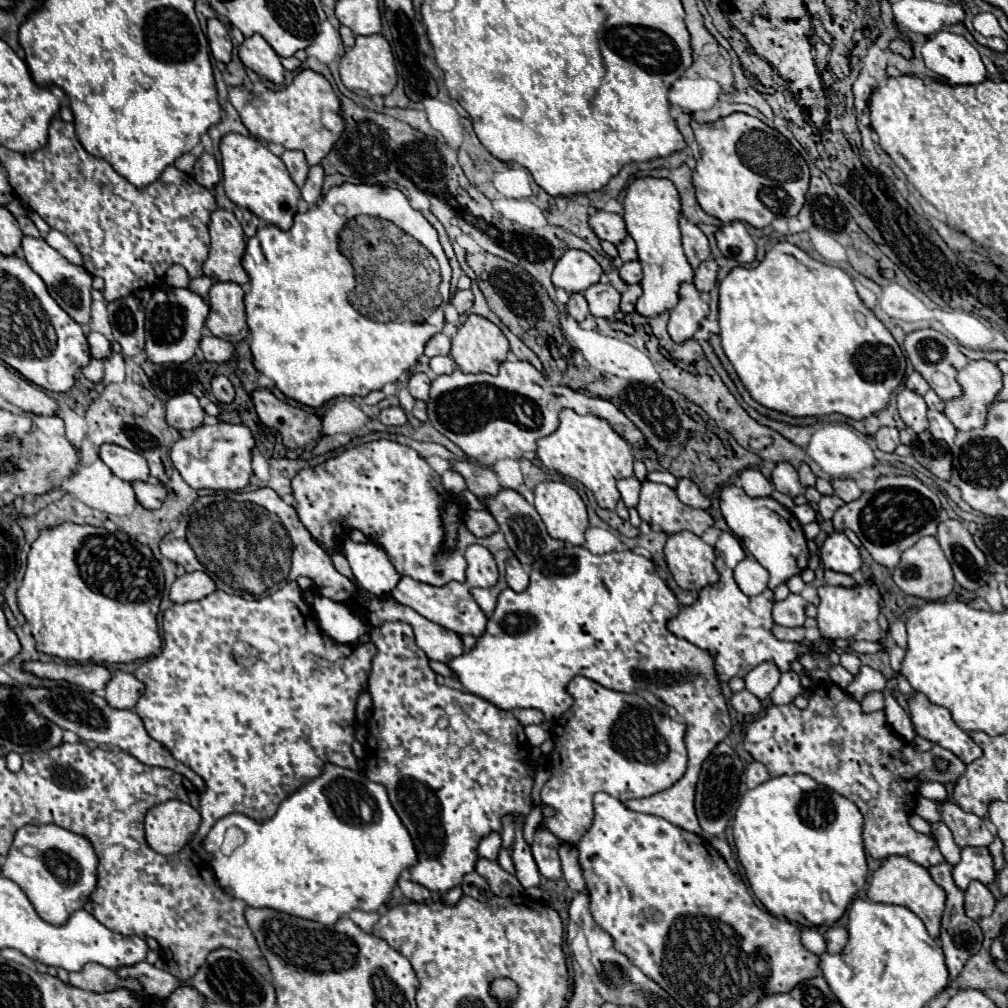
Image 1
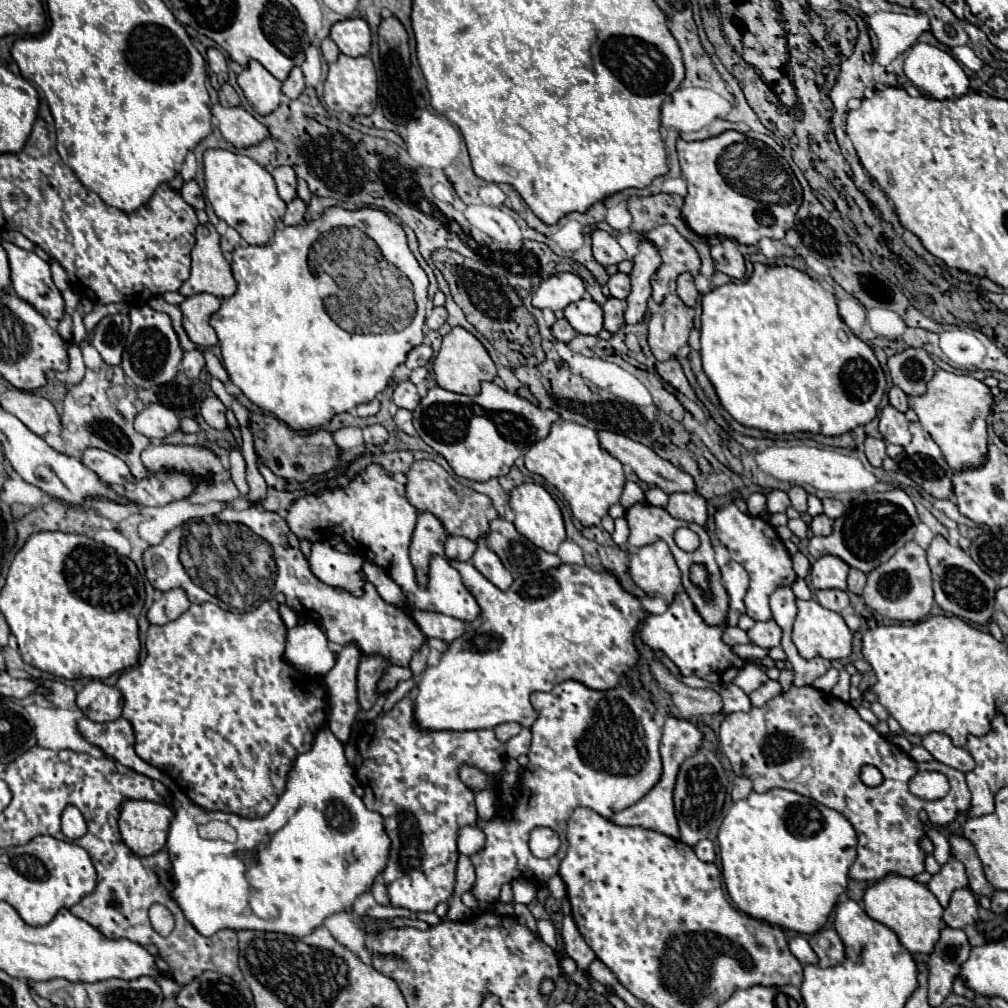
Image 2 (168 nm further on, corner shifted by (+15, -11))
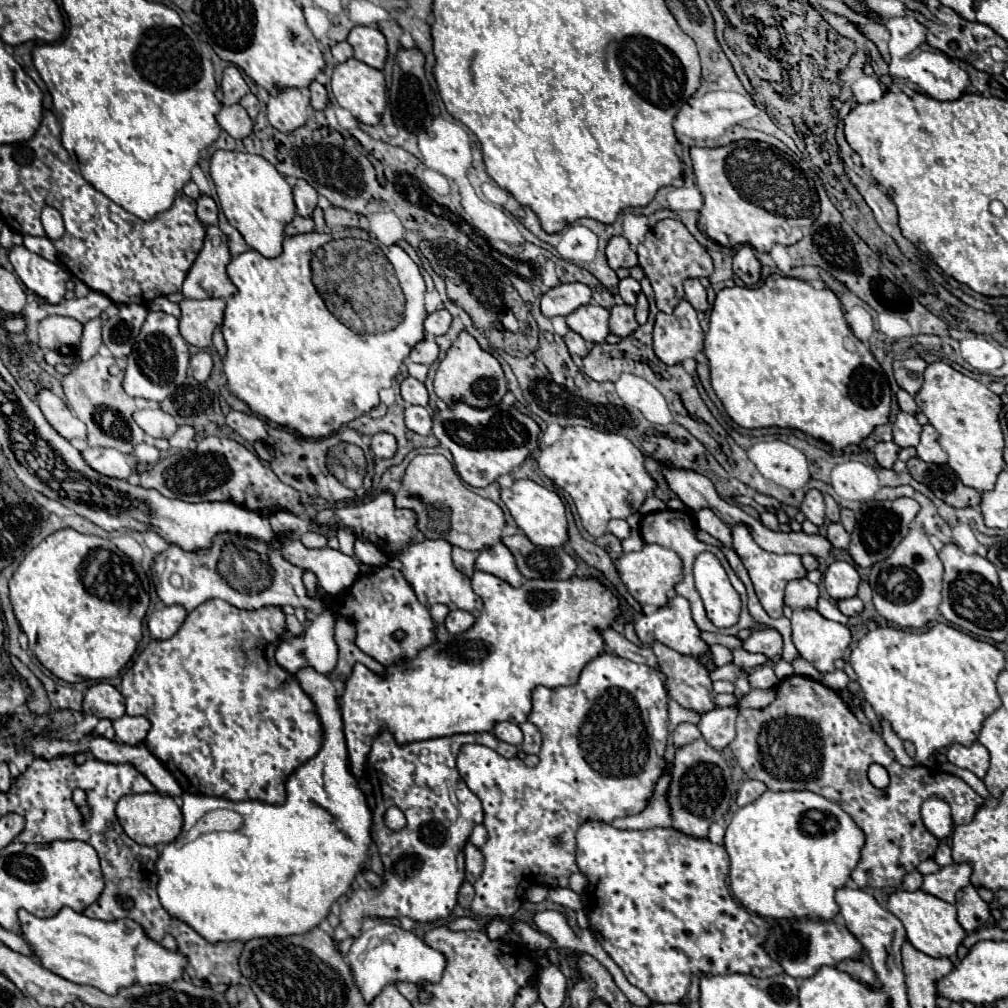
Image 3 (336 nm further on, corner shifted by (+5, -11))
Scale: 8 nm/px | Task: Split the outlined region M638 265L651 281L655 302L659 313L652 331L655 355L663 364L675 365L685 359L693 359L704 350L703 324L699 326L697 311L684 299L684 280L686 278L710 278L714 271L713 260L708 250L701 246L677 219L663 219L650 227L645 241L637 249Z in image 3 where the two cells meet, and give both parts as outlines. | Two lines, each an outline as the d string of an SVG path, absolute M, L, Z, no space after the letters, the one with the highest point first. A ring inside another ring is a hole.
M663 219L650 227L645 241L637 249L638 265L651 281L655 302L660 312L671 314L684 299L684 280L686 278L710 278L714 271L713 260L708 250L701 246L677 219Z
M683 299L671 314L660 312L657 314L657 319L652 331L653 348L655 355L663 364L675 365L681 363L685 359L693 359L698 352L704 350L704 339L706 334L703 334L705 328L701 330L703 324L699 326L697 320L697 311L688 300Z

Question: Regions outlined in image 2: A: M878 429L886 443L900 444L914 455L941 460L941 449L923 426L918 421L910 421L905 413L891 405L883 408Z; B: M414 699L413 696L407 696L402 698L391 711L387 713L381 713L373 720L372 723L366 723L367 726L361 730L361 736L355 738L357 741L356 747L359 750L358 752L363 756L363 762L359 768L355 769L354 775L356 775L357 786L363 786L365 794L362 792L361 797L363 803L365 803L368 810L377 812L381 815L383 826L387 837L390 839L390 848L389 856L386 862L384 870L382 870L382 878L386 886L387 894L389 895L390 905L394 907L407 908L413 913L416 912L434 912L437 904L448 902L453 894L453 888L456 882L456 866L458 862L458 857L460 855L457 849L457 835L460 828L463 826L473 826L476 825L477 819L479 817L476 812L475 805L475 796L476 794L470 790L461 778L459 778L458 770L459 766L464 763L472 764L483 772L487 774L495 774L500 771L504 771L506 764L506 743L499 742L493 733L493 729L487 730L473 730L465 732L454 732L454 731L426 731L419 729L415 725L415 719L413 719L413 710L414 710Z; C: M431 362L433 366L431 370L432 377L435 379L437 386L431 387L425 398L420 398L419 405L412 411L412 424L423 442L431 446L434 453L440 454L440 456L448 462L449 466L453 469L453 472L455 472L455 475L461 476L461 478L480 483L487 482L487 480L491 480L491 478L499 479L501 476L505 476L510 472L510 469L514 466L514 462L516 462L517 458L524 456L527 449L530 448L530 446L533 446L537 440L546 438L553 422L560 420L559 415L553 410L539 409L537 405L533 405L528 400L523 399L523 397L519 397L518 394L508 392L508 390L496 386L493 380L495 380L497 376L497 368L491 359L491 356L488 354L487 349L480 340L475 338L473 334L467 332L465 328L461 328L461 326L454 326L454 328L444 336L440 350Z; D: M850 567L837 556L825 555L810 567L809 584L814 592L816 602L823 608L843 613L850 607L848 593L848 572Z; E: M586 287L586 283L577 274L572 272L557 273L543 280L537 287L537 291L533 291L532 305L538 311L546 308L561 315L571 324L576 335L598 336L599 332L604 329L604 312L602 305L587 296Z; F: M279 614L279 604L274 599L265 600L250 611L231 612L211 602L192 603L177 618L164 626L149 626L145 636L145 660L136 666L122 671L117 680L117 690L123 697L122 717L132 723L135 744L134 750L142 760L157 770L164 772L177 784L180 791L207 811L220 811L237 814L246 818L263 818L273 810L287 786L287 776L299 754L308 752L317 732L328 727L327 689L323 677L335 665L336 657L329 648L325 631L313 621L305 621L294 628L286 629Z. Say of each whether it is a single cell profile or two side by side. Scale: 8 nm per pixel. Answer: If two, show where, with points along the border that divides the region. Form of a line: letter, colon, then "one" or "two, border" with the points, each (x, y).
A: two, border (910, 421), (908, 431), (911, 434), (911, 438), (908, 448)
B: one
C: two, border (492, 382), (483, 381), (479, 385), (478, 392), (472, 395), (457, 393), (437, 386)
D: two, border (815, 591), (828, 588), (838, 588), (847, 591)
E: two, border (586, 296), (584, 295), (570, 303), (561, 314)
F: two, border (286, 629), (283, 656), (297, 669), (322, 677)

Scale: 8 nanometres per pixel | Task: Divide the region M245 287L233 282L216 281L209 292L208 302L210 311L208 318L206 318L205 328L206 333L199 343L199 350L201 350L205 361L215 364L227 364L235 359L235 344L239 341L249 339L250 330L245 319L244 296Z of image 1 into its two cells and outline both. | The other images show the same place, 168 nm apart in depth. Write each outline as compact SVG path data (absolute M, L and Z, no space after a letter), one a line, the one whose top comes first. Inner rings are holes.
M216 281L209 292L210 311L206 331L220 339L238 344L249 339L250 330L245 319L245 287L233 282Z
M208 332L204 333L202 340L199 343L199 350L201 350L205 361L215 364L227 364L235 359L235 344L213 337Z

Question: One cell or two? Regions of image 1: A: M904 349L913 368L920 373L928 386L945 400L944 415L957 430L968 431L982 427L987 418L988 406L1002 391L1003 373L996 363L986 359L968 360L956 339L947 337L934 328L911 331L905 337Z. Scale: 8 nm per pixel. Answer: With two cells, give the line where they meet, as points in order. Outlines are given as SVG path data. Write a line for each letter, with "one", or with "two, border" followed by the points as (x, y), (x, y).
A: two, border (969, 360), (956, 376), (961, 393), (956, 398), (945, 401)

